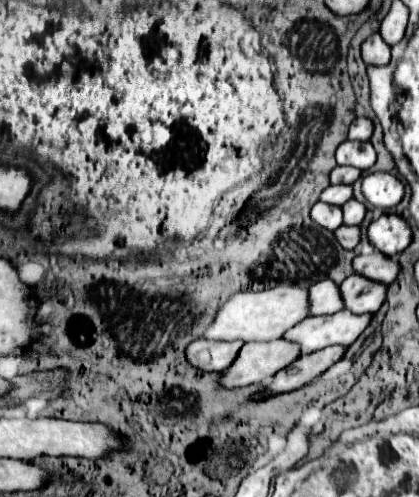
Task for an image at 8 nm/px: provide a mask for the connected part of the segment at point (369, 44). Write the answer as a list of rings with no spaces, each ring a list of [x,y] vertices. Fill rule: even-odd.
[[[372,33],[362,43],[362,59],[366,65],[386,65],[390,61],[390,45],[386,45],[380,33]]]

